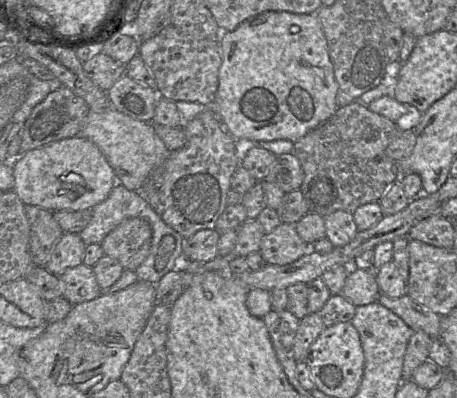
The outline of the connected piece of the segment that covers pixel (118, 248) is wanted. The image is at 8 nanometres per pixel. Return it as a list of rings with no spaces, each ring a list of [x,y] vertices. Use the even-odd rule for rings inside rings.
[[[131,217],[123,220],[102,240],[105,255],[116,259],[124,269],[135,271],[147,258],[152,229],[147,220]]]

